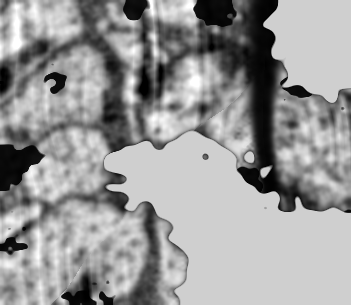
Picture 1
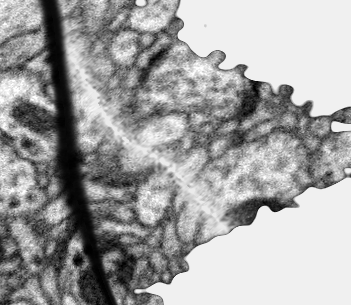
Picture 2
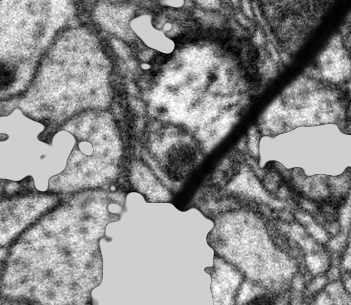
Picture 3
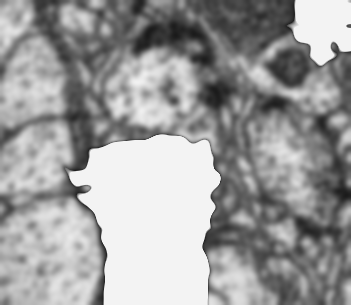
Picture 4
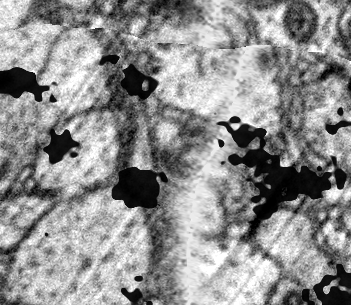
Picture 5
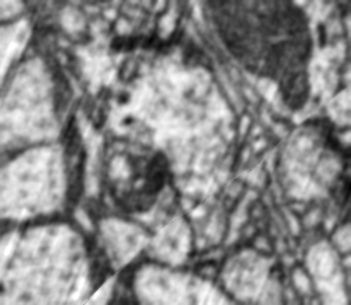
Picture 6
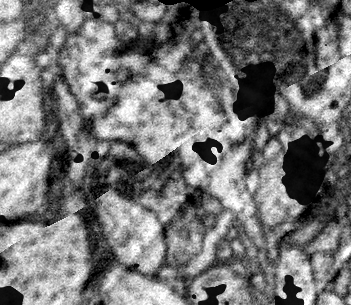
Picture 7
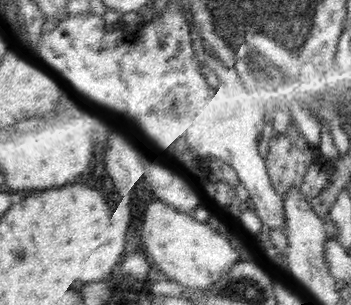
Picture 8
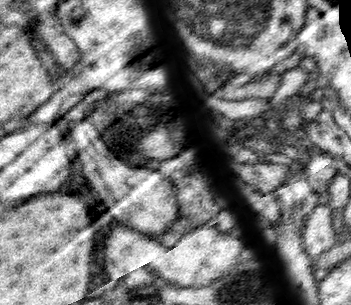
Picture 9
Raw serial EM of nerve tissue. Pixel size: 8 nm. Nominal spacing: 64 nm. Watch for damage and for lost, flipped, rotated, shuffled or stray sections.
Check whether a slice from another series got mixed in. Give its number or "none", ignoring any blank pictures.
2

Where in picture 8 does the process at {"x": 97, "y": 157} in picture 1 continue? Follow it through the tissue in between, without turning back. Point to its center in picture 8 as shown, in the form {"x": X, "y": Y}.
{"x": 52, "y": 152}

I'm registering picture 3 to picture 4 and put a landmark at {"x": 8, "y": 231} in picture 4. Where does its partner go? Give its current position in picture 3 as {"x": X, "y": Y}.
{"x": 48, "y": 226}

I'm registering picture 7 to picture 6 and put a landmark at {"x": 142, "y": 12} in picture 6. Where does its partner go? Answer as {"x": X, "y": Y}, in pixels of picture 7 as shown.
{"x": 142, "y": 19}

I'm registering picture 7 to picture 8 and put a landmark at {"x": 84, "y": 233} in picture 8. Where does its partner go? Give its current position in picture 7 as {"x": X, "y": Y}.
{"x": 57, "y": 254}

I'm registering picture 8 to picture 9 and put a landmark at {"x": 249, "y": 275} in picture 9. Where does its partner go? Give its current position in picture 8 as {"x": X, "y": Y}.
{"x": 227, "y": 274}

